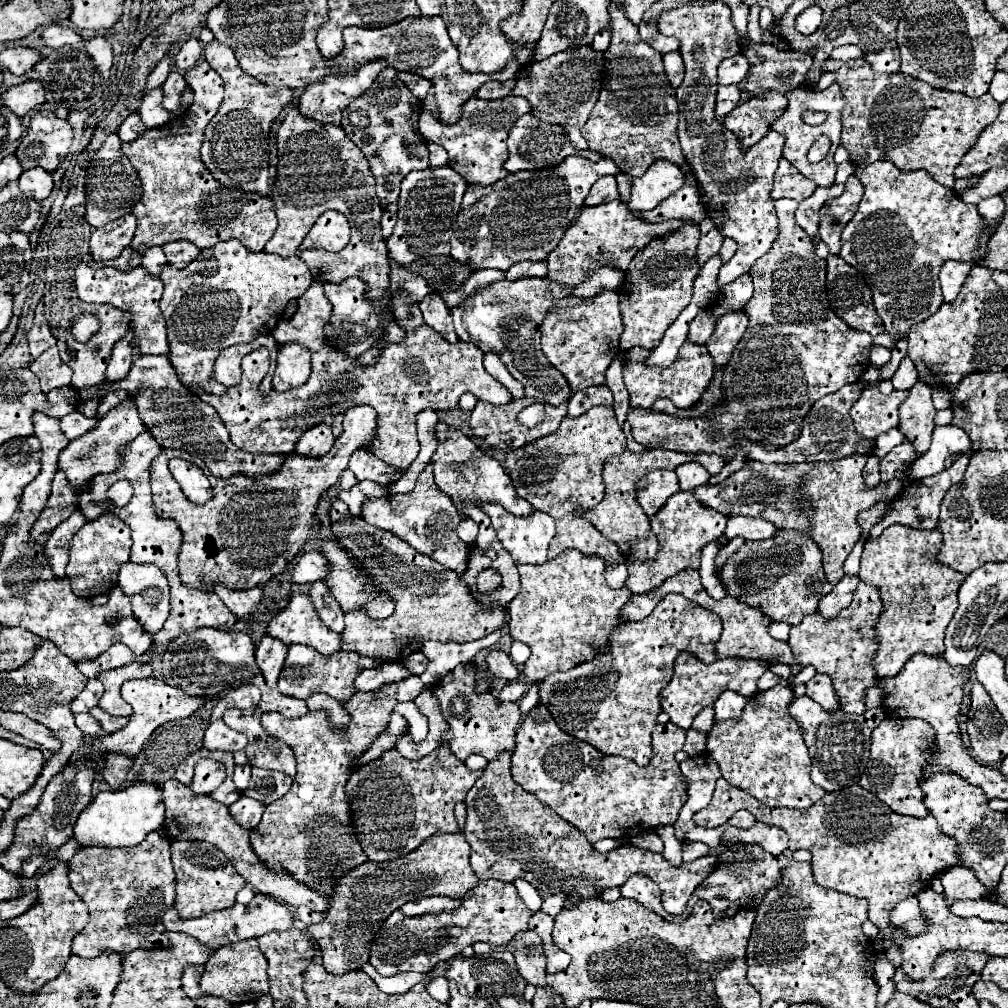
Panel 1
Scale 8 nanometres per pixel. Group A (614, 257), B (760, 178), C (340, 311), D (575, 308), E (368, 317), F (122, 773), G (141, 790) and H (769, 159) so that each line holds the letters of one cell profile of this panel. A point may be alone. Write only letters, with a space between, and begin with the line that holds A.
A
B H
C E
D
F
G

